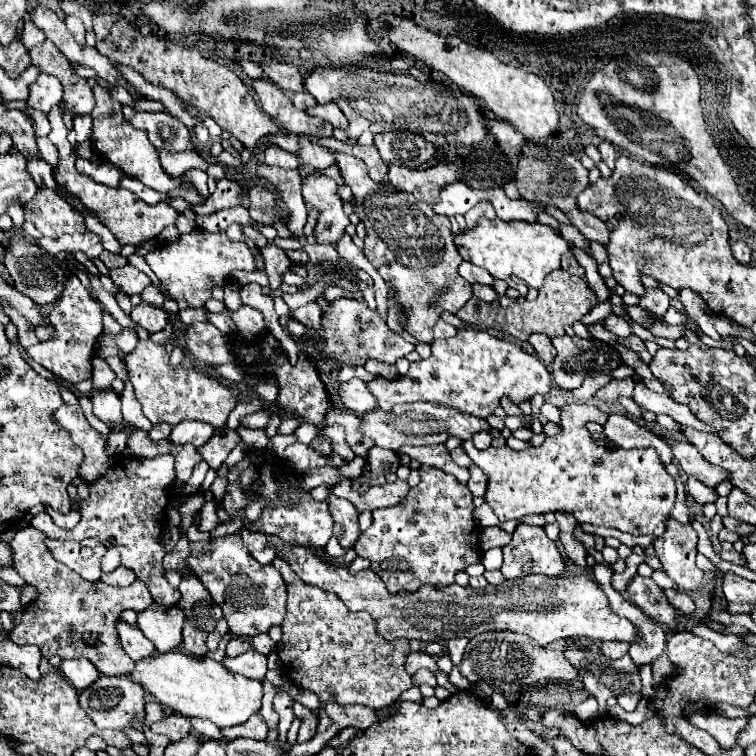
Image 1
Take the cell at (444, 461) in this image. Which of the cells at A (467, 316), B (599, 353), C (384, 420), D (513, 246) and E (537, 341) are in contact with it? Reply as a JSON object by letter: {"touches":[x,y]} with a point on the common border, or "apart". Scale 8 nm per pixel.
{"A":"apart","B":"apart","C":{"touches":[420,445]},"D":"apart","E":"apart"}

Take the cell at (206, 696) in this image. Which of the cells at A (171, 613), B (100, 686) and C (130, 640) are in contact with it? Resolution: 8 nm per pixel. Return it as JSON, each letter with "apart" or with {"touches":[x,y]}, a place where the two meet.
{"A":{"touches":[169,651]},"B":{"touches":[139,683]},"C":{"touches":[147,658]}}

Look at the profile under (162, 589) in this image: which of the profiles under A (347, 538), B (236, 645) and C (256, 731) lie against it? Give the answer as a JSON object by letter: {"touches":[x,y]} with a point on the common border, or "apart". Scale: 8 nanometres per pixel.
{"A":"apart","B":"apart","C":"apart"}

